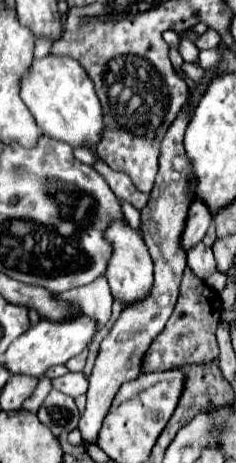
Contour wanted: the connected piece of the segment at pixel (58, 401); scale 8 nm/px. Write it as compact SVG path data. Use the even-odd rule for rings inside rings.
M50 390L38 410L38 418L52 430L54 436L62 436L62 432L72 432L74 428L78 428L80 412L70 396L58 390Z

